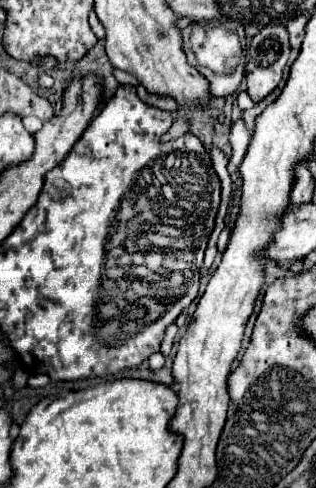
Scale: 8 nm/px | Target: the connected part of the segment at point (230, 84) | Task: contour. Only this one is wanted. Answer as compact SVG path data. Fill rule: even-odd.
M190 26L182 30L182 48L184 48L184 52L186 52L190 64L210 82L210 92L212 92L214 96L228 96L228 94L234 94L234 90L238 88L238 84L244 79L245 64L243 62L240 63L232 74L214 74L212 70L200 66L198 60L196 60L196 56L194 56L194 52L190 50L190 40L188 40L188 38L190 38L190 32L192 32Z

